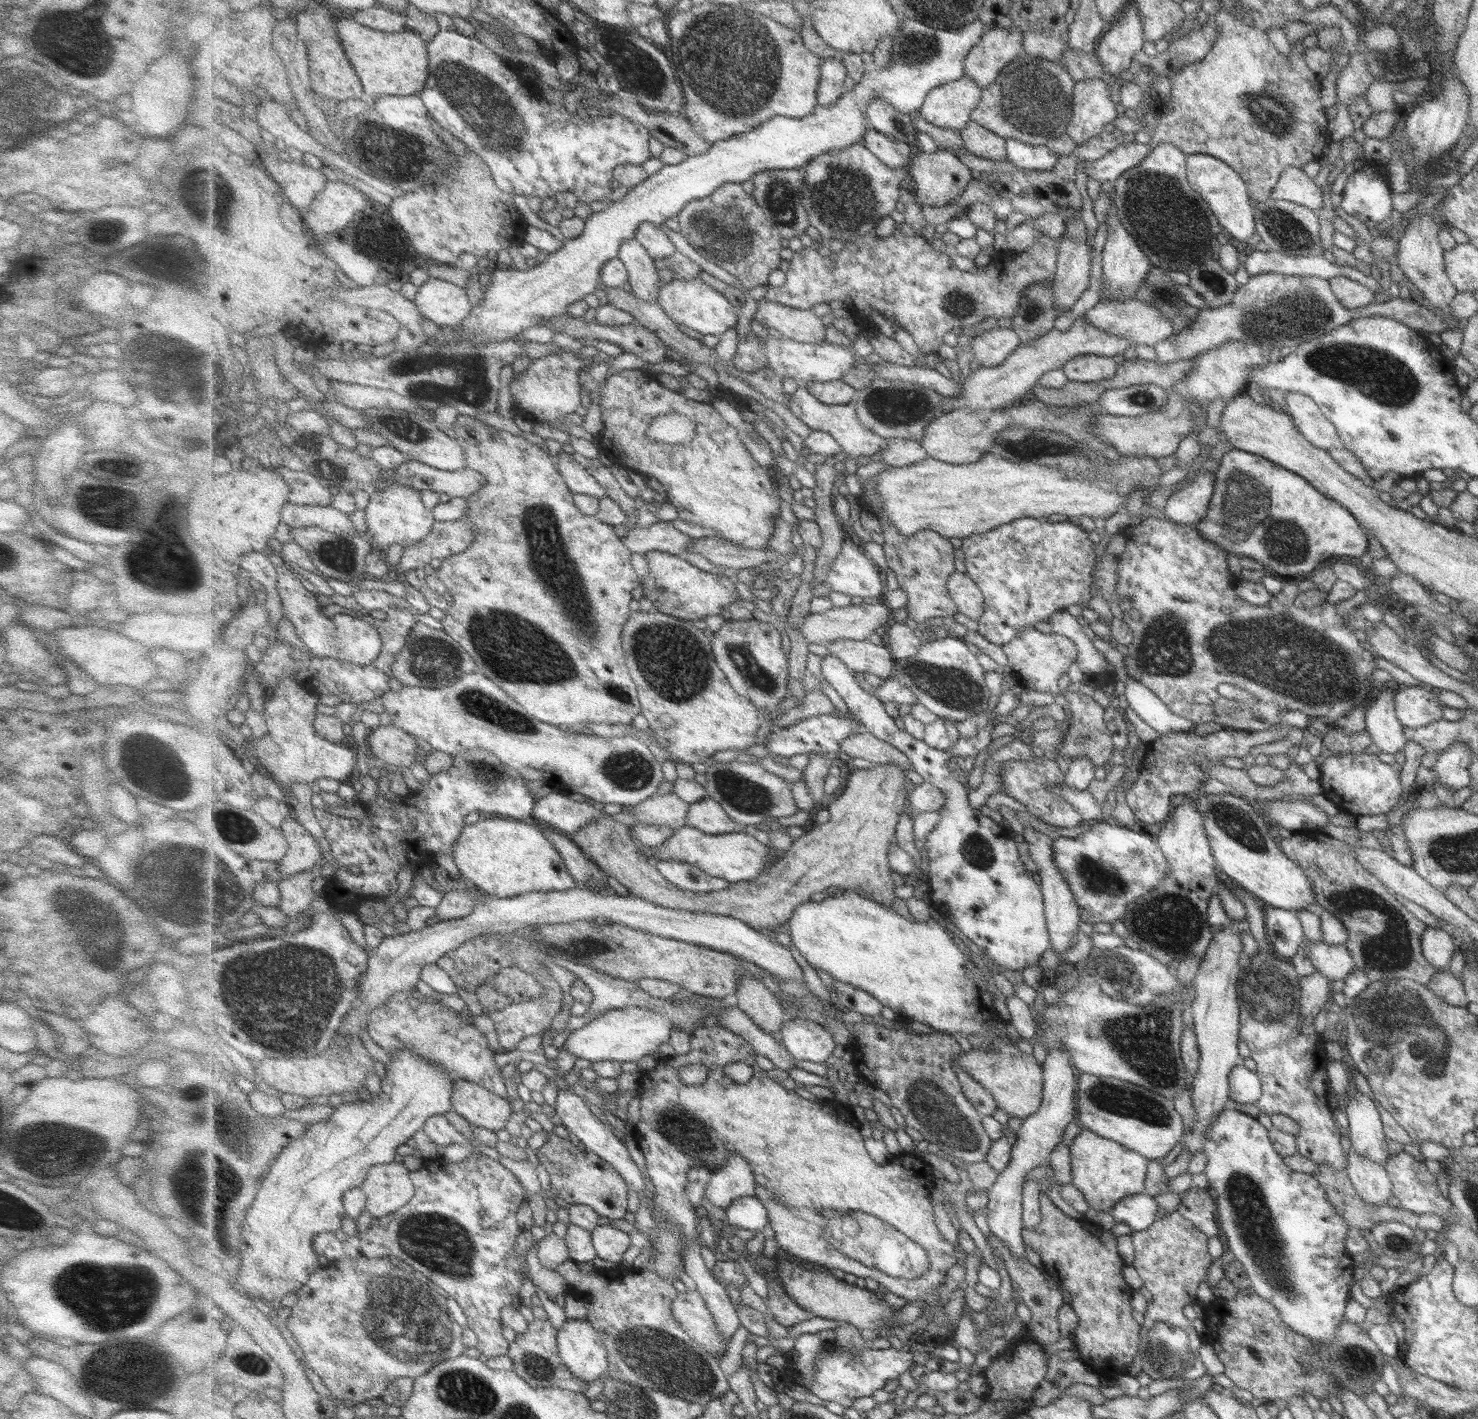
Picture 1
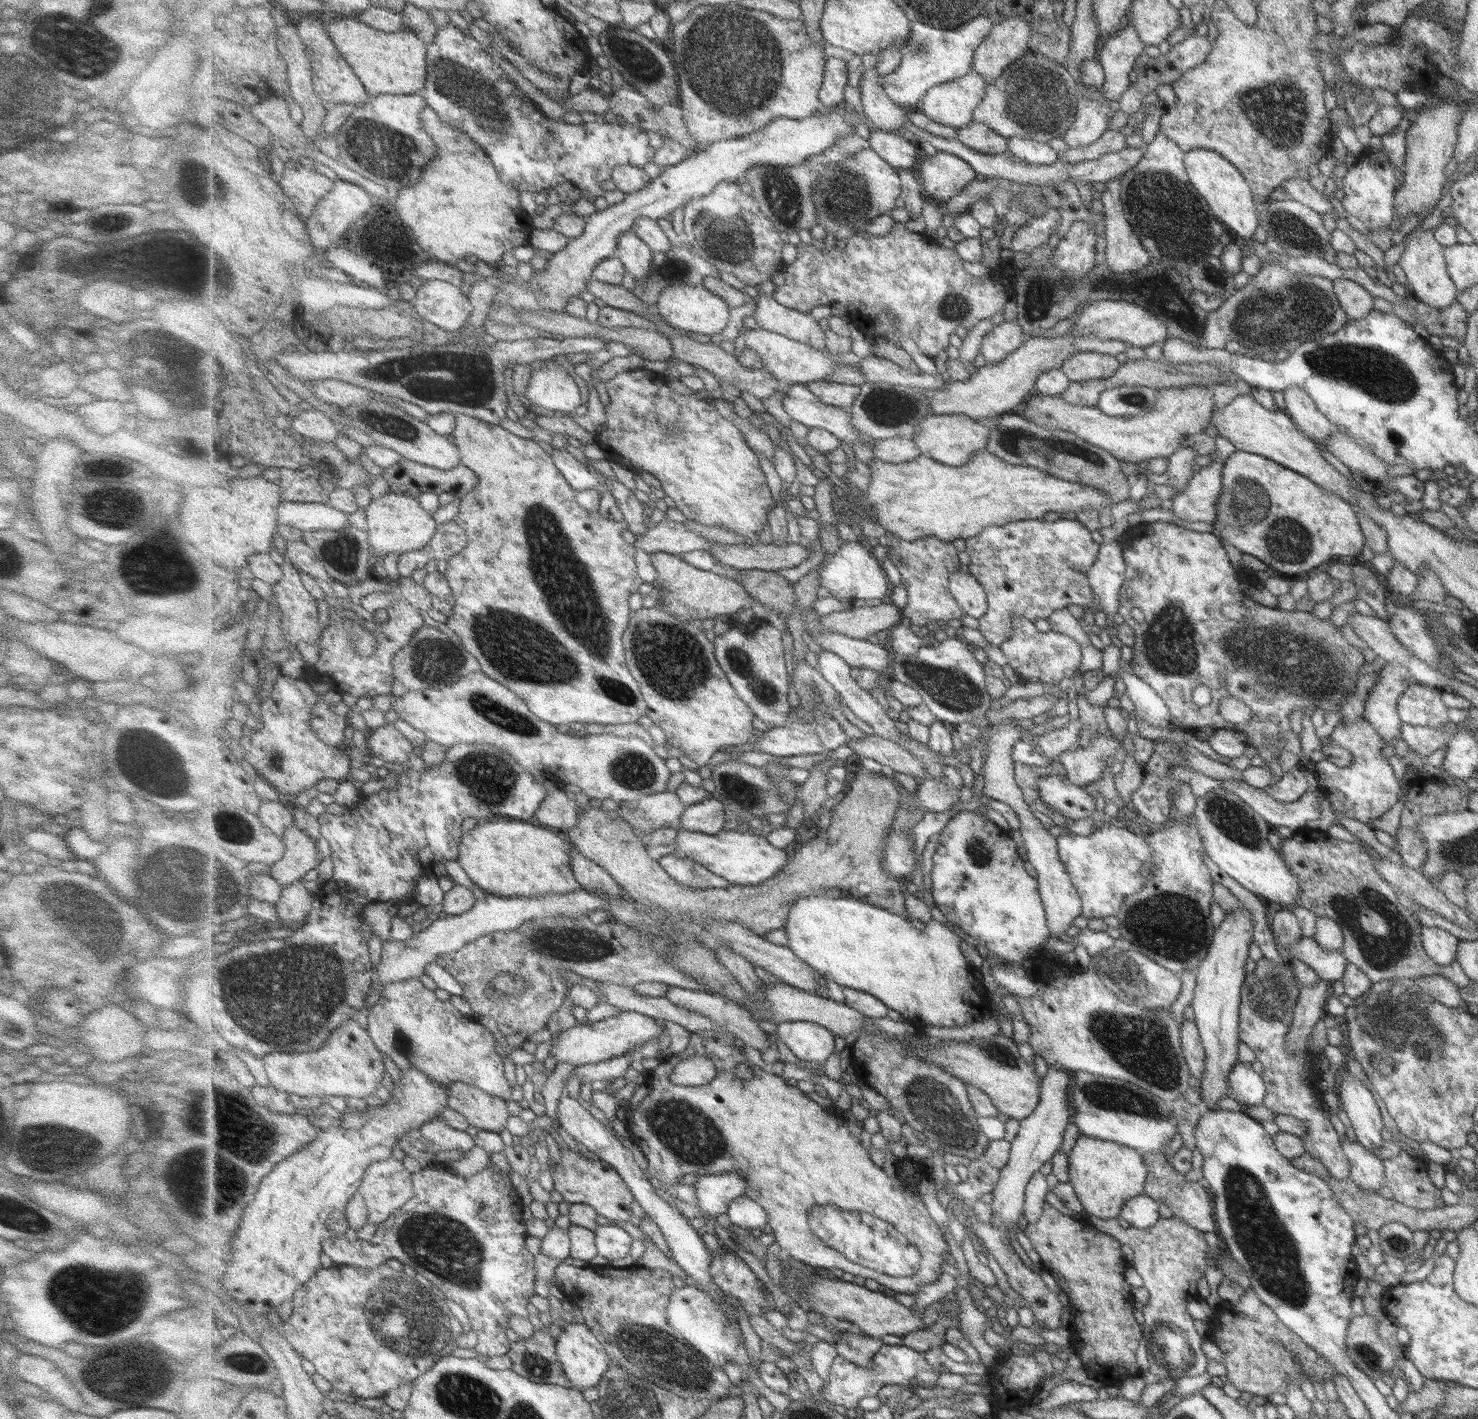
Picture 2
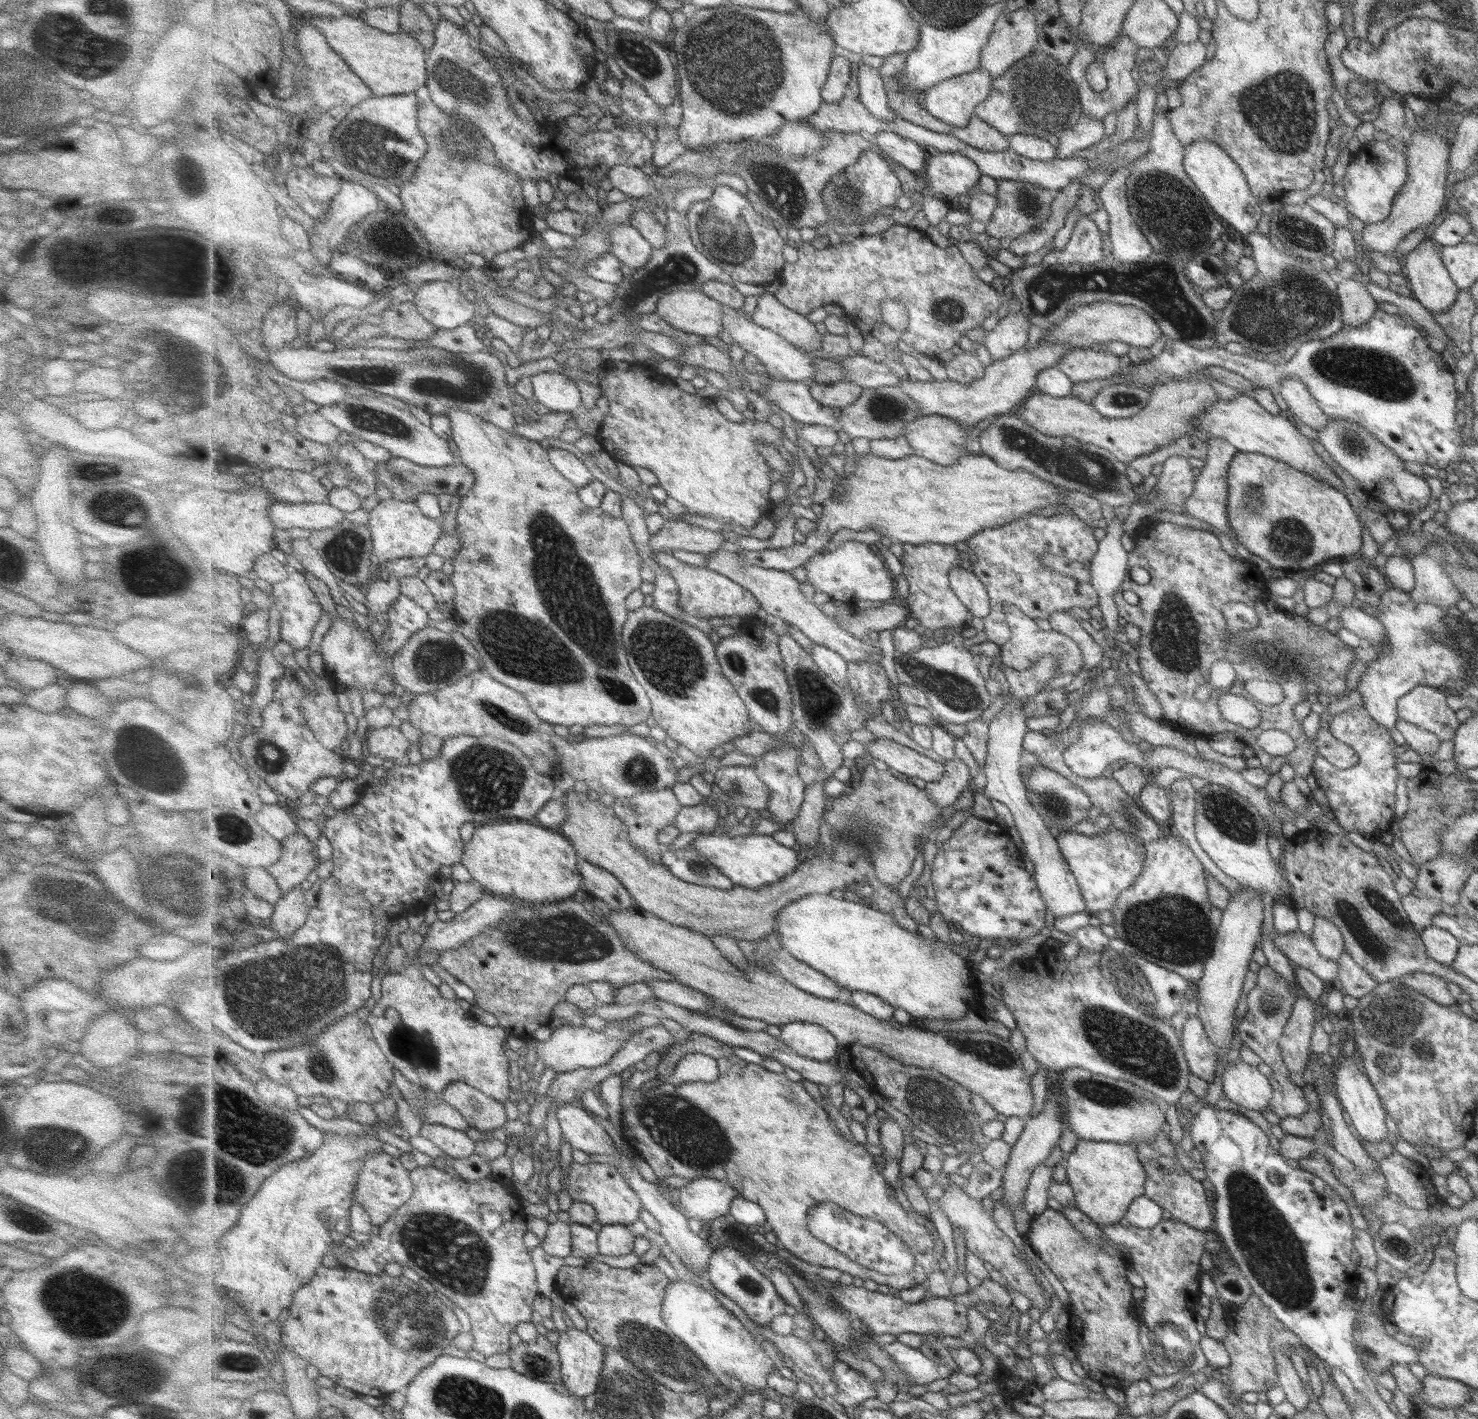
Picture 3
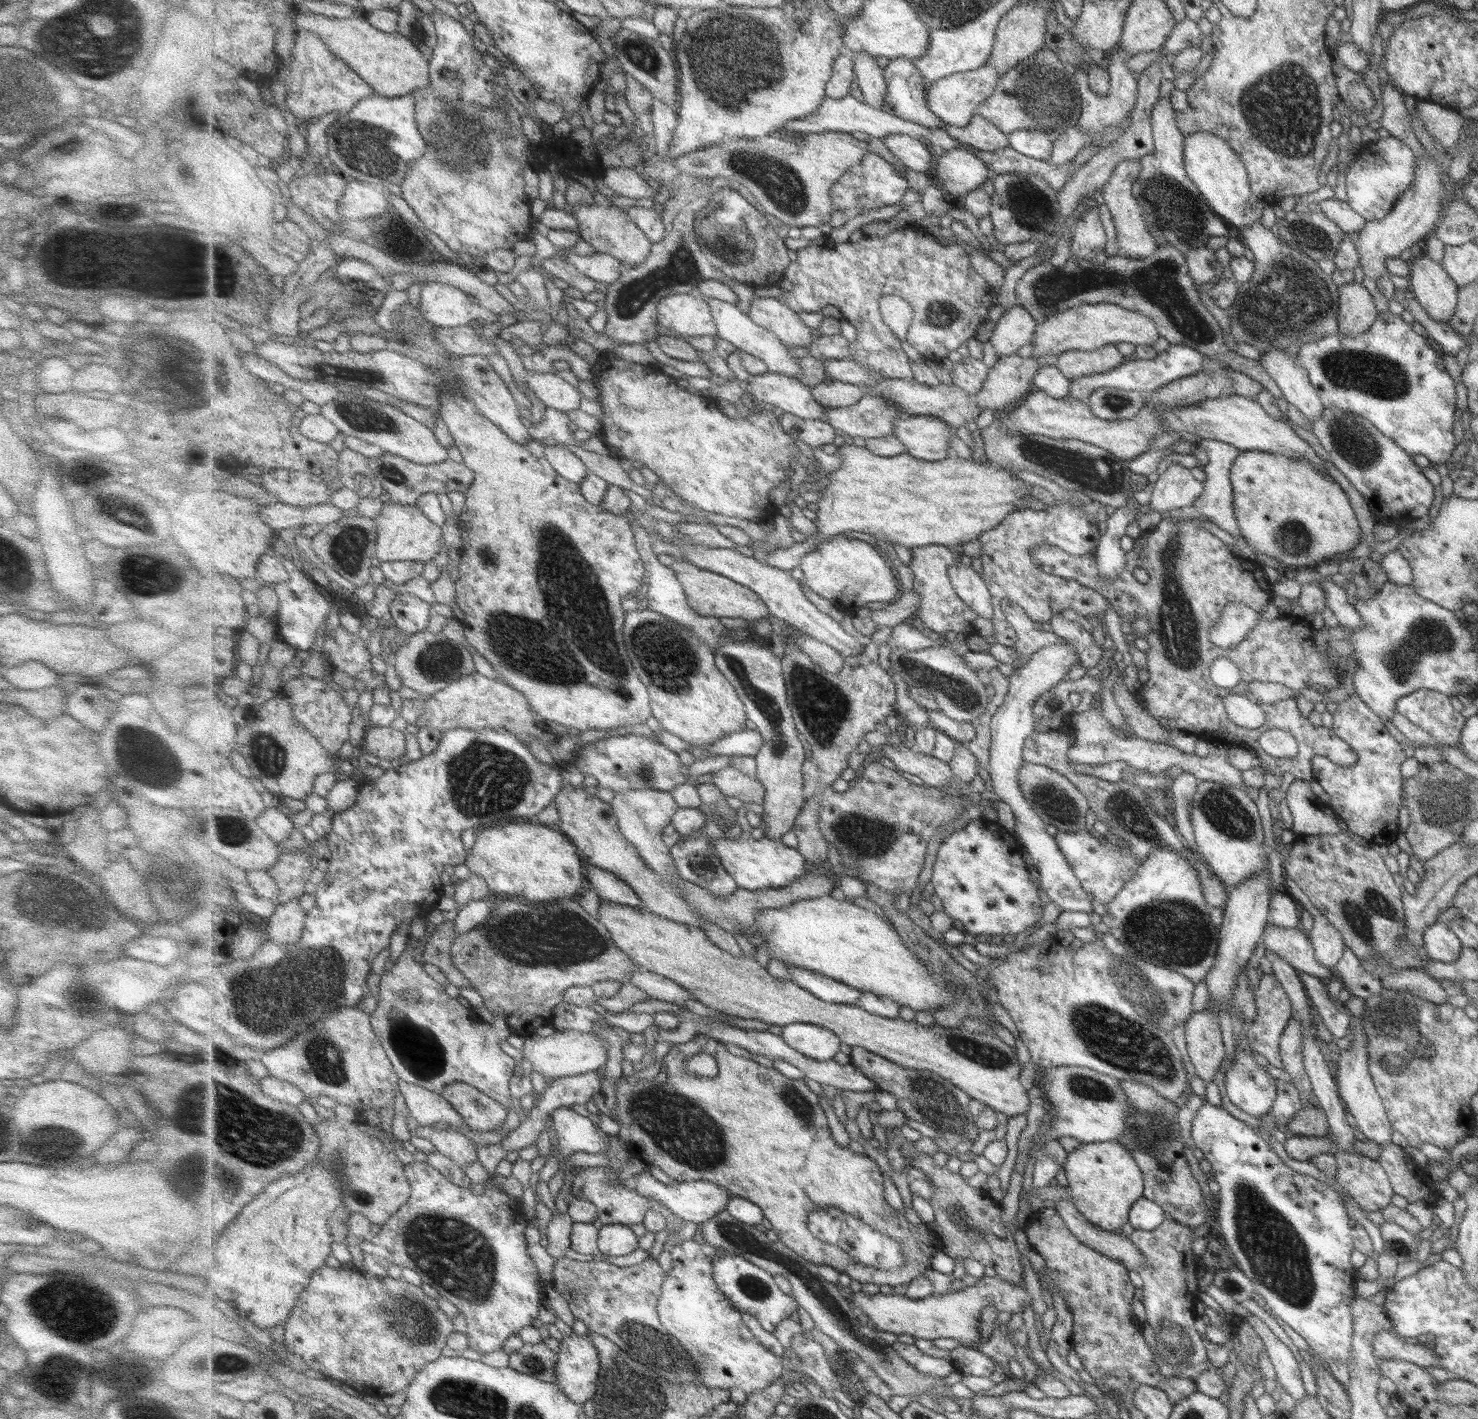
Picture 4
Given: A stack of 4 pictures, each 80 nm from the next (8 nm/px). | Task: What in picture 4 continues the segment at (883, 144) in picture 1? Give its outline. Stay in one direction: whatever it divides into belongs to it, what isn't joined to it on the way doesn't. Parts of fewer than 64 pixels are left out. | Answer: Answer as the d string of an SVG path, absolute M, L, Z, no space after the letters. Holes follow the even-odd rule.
M895 134L883 139L885 146L893 152L903 165L912 171L931 174L935 156L931 148L921 140L912 138L905 134Z

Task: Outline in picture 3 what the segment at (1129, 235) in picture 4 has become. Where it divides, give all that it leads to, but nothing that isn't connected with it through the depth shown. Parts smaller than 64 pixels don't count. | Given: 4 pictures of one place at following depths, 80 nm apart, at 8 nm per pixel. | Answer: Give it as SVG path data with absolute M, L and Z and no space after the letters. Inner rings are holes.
M1129 167L1117 168L1108 176L1107 183L1097 193L1108 216L1109 233L1105 237L1109 238L1109 244L1111 244L1111 260L1117 264L1135 265L1146 261L1146 258L1150 257L1153 252L1151 252L1151 245L1147 244L1145 236L1139 232L1133 215L1130 214L1130 205L1126 200L1126 181L1130 177L1130 173Z

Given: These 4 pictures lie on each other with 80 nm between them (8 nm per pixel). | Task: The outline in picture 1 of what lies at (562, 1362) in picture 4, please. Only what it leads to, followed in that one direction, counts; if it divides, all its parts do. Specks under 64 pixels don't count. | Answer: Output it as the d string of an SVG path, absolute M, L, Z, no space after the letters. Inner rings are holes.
M568 1319L558 1331L558 1351L567 1369L589 1384L608 1375L606 1343L593 1323L586 1319Z

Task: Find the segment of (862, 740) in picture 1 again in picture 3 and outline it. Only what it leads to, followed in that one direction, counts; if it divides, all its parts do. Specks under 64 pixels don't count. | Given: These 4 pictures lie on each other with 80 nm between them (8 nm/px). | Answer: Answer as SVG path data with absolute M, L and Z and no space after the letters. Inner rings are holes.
M877 739L870 742L866 746L866 754L882 760L889 768L893 768L907 777L920 778L927 784L941 780L946 771L942 759L938 759L930 753L929 756L923 756L893 740Z

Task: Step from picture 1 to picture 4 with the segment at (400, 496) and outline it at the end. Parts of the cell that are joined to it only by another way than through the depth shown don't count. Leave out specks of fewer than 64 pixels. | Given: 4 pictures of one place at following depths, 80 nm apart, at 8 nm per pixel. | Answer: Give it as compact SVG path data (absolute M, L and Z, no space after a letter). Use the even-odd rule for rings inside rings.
M387 500L375 518L378 526L376 558L381 562L417 561L423 564L433 561L439 554L443 536L441 526L434 523L416 505L393 503Z

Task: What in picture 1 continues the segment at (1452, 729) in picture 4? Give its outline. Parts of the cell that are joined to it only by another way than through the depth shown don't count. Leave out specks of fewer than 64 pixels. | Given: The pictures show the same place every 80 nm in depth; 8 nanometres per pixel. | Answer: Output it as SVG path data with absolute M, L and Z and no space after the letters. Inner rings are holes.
M1419 686L1399 687L1394 694L1394 711L1402 727L1413 730L1441 719L1442 705L1436 691Z

